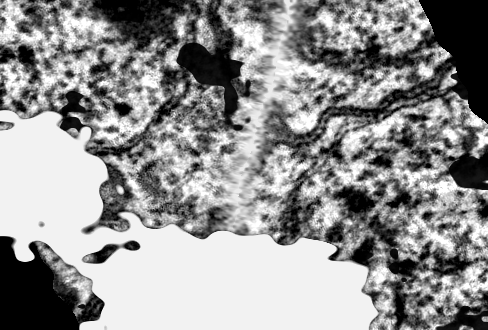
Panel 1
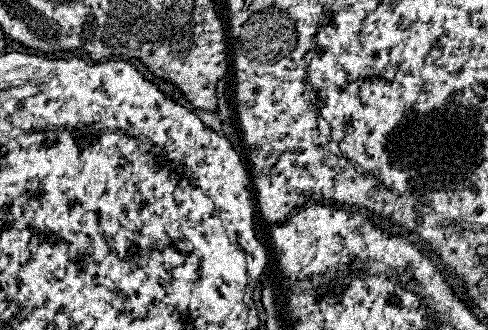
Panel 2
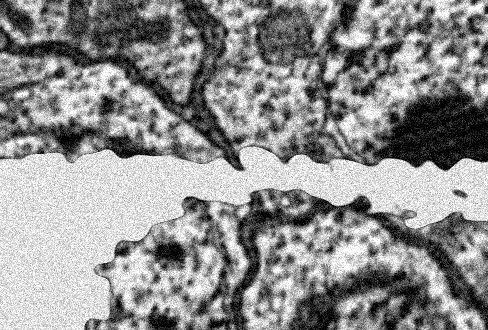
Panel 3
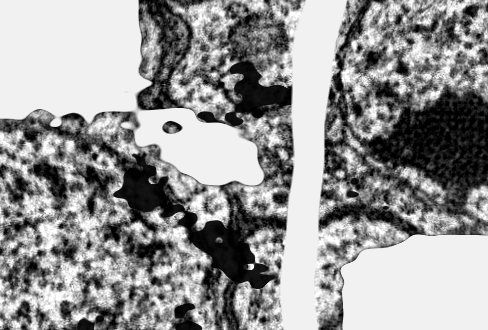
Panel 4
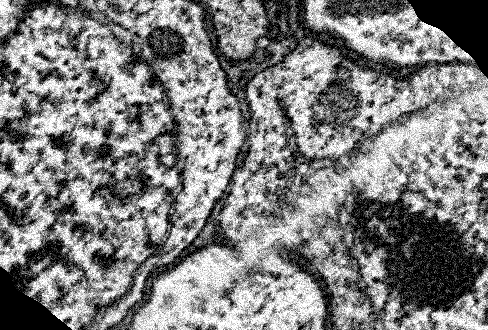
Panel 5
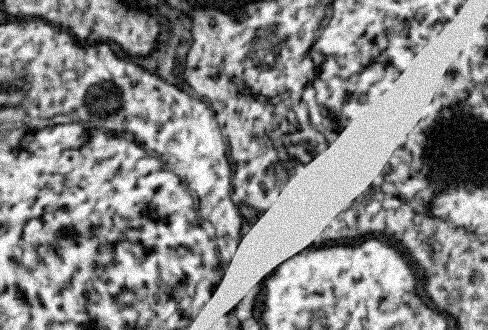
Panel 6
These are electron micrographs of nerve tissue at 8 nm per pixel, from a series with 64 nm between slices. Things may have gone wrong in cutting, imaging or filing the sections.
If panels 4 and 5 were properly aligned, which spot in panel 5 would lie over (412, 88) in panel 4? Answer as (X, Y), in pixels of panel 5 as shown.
(420, 190)

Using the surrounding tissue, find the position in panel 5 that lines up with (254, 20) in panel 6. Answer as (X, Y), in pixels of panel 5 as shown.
(338, 82)

